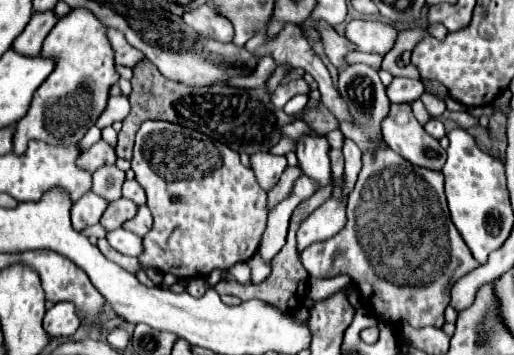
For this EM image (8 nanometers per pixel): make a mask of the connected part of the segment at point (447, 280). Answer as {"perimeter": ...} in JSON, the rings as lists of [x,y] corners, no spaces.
{"perimeter":[[[384,141],[378,145],[380,151],[372,153],[368,149],[362,153],[362,171],[352,193],[348,195],[346,227],[336,233],[336,237],[318,241],[316,245],[304,249],[300,253],[302,265],[306,267],[310,277],[336,277],[340,273],[350,275],[360,291],[362,305],[370,309],[378,319],[394,323],[396,327],[404,319],[416,329],[426,325],[442,327],[444,309],[450,303],[450,285],[458,277],[476,269],[478,263],[472,259],[470,249],[450,221],[442,171],[420,169],[410,161],[404,161],[404,157],[394,153]]]}

